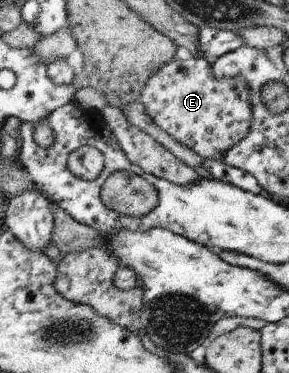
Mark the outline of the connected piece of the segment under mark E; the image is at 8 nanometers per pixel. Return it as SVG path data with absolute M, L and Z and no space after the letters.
M203 57L173 59L145 82L139 98L155 124L194 150L206 163L221 160L229 148L247 138L255 119L247 82L241 76L215 78L211 66Z

